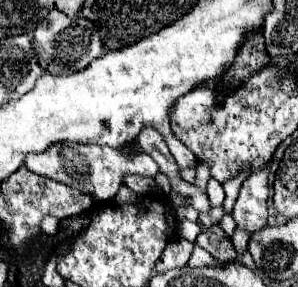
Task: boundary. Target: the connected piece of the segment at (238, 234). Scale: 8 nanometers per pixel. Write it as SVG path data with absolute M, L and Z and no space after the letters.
M236 228L236 230L234 230L234 234L232 234L232 244L236 244L238 254L242 254L242 252L246 250L248 240L250 240L250 234L248 234L246 230L242 230L242 228Z

